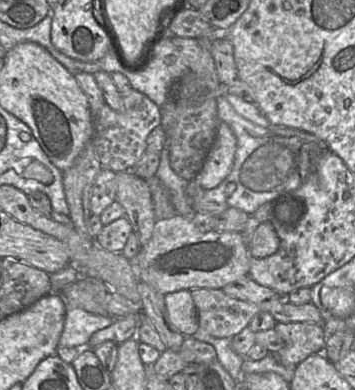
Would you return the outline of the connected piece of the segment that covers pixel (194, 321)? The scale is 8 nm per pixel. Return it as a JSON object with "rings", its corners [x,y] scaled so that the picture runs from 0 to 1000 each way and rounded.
{"rings":[[[530,744],[462,756],[476,821],[504,851],[541,859],[561,844],[555,792]]]}

